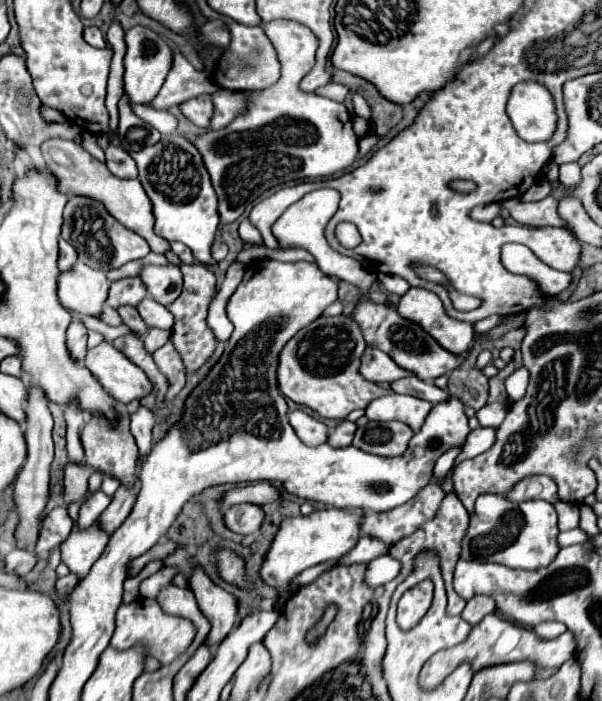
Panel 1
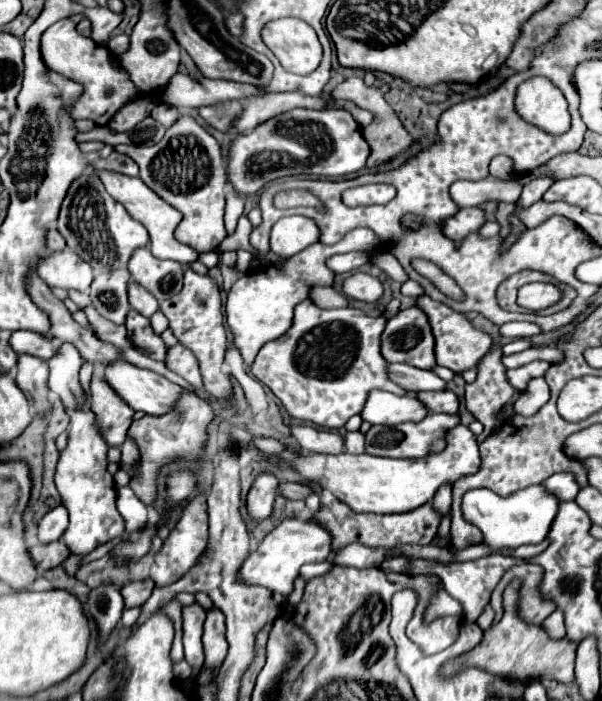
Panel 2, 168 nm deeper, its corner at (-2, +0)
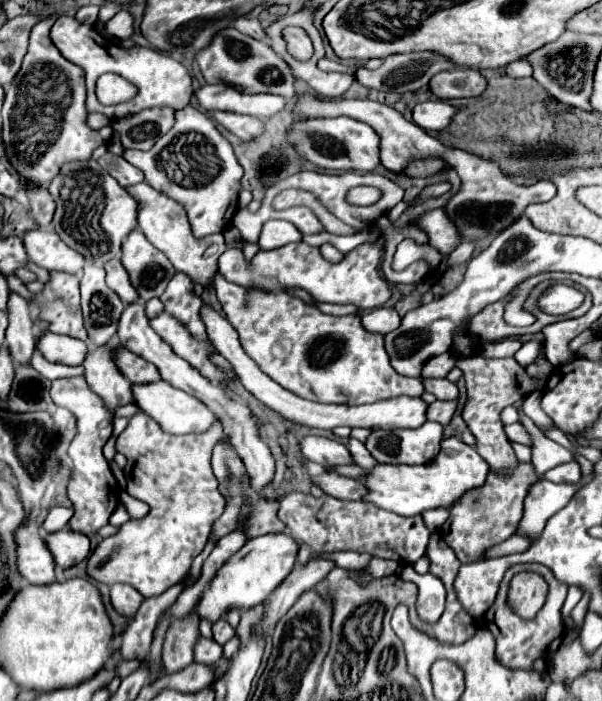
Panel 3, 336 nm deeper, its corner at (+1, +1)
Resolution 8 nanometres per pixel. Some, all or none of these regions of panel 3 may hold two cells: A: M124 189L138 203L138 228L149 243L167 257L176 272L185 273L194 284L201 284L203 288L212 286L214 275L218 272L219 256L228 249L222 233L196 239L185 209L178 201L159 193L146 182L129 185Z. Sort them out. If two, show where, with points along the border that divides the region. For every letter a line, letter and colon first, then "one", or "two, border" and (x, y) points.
A: one

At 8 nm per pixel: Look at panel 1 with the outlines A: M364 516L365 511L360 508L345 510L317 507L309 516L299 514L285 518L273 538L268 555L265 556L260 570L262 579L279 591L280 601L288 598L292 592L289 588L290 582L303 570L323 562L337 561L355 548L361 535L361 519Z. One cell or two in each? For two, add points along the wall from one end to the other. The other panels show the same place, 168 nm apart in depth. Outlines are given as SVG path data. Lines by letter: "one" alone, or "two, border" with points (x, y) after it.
A: one

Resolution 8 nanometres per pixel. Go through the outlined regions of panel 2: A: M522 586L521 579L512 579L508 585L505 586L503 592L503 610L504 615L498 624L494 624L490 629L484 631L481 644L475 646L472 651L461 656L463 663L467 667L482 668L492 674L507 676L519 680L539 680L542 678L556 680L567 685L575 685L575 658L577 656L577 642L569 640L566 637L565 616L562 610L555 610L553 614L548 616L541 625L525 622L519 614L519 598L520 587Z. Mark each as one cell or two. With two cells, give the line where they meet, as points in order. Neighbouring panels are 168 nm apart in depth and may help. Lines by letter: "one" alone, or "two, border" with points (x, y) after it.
A: two, border (541, 625), (552, 637), (556, 639), (565, 637)

